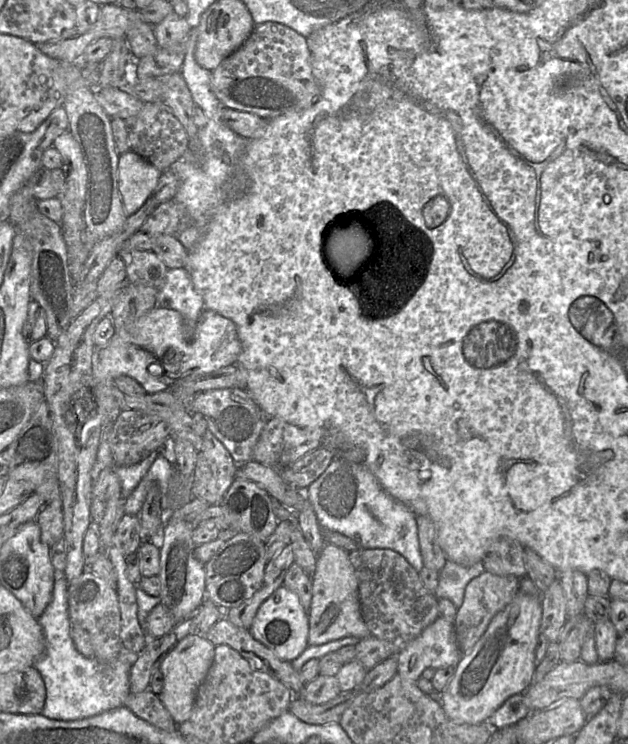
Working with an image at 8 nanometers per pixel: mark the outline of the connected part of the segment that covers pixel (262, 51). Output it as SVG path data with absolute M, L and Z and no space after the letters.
M275 22L255 25L243 45L212 71L211 89L224 107L263 119L304 111L321 95L307 38Z

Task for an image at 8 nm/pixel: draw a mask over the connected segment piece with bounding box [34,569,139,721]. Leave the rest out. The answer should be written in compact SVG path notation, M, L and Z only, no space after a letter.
M55 569L54 588L52 601L38 618L45 638L44 653L34 663L35 668L41 674L46 688L46 699L42 715L49 719L74 721L98 715L100 713L124 706L124 702L130 692L129 665L137 661L139 654L133 653L122 647L122 656L119 656L117 663L113 668L102 665L95 658L87 658L76 649L71 637L71 622L68 612L68 589L64 572Z

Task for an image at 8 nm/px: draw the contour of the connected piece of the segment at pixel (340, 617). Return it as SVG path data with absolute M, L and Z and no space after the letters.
M327 543L317 557L312 577L312 602L308 611L308 646L321 645L343 637L366 638L371 634L360 608L358 579L349 551Z

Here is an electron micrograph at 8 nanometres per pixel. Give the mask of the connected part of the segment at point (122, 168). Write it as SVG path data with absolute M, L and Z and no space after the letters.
M132 151L119 155L118 189L126 218L152 195L160 174L160 170Z

